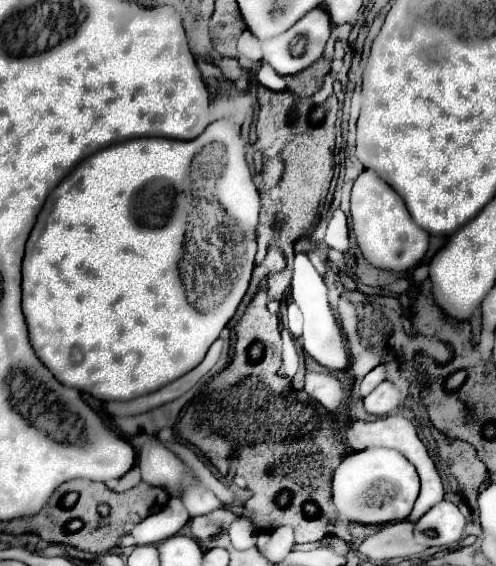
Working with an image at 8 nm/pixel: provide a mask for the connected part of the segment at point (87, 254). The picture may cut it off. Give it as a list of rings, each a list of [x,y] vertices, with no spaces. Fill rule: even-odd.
[[[217,120],[209,124],[199,138],[189,142],[169,138],[135,138],[113,144],[85,158],[49,194],[27,240],[23,262],[23,312],[37,356],[63,386],[79,388],[101,402],[123,402],[151,394],[153,390],[159,390],[193,370],[233,318],[249,288],[257,252],[255,230],[261,210],[261,198],[251,178],[251,170],[245,160],[245,146],[237,130],[239,126],[233,120]],[[209,144],[217,144],[219,162],[227,162],[227,172],[217,184],[217,200],[241,226],[249,256],[245,260],[245,270],[241,270],[241,286],[237,286],[241,294],[231,290],[217,310],[201,314],[189,306],[179,278],[179,258],[189,224],[189,208],[181,198],[187,194],[187,184],[191,184],[193,156]]]

